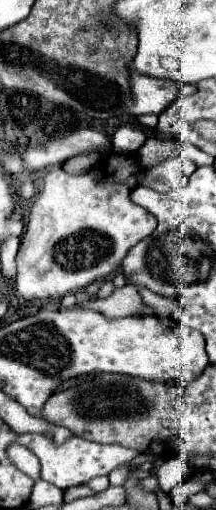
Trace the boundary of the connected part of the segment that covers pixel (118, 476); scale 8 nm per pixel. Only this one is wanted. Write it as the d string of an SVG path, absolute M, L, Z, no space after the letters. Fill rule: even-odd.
M128 464L118 467L117 469L113 470L108 476L110 485L114 486L124 485L127 479L127 475L128 475Z

